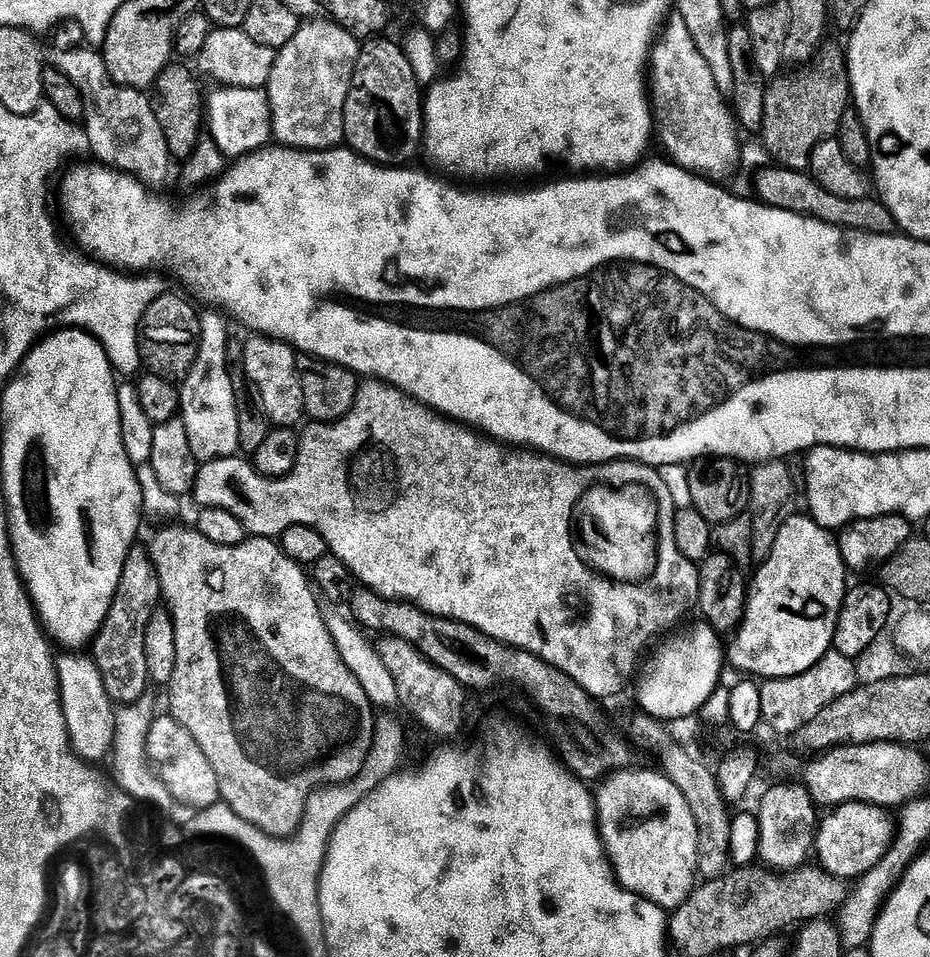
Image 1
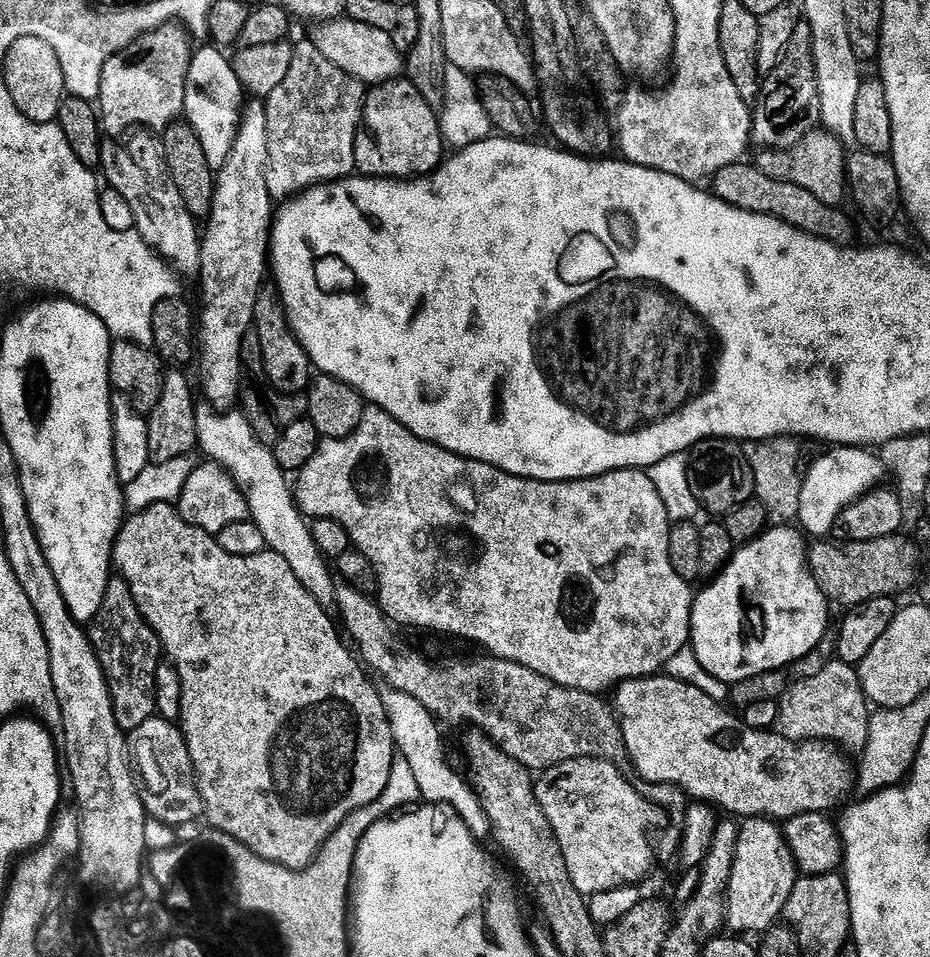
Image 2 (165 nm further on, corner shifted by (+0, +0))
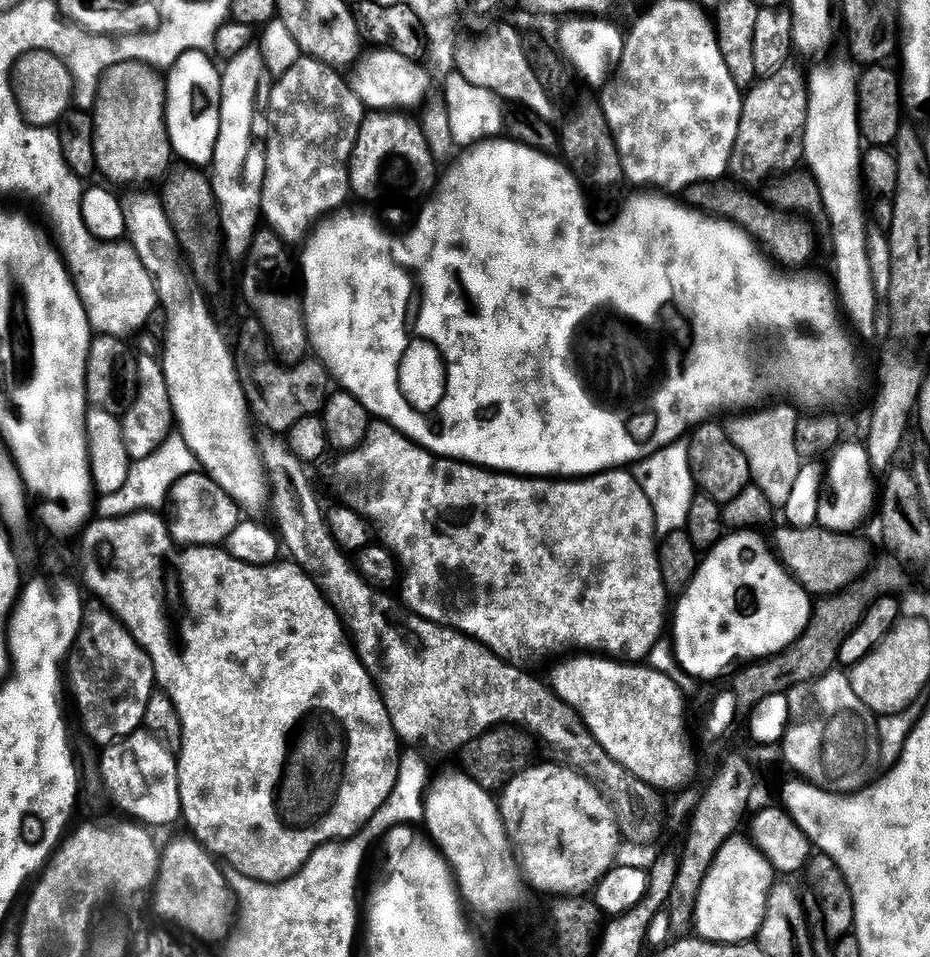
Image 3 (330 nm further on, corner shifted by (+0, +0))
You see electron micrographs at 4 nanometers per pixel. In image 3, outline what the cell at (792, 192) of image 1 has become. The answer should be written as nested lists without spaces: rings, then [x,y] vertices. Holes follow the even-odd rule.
[[[716,182],[712,185],[695,184],[693,188],[687,189],[686,200],[693,209],[743,229],[777,265],[785,264],[788,267],[785,269],[788,270],[803,269],[800,267],[811,258],[814,248],[815,237],[809,225],[791,215],[776,211],[767,199],[760,197],[759,200],[748,192],[751,191],[732,182]]]

